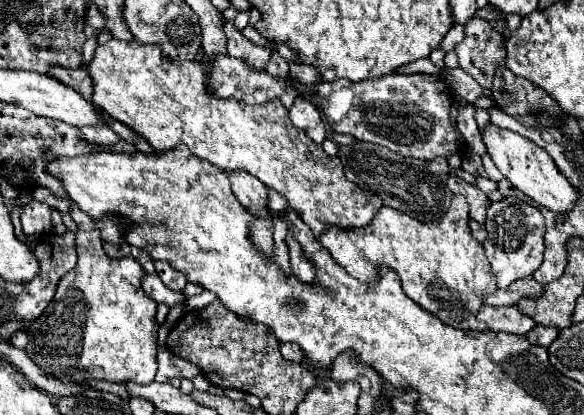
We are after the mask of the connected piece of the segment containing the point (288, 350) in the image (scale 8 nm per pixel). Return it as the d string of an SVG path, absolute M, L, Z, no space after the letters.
M280 343L280 354L286 358L286 360L292 360L292 362L302 362L302 351L298 344L294 343Z

